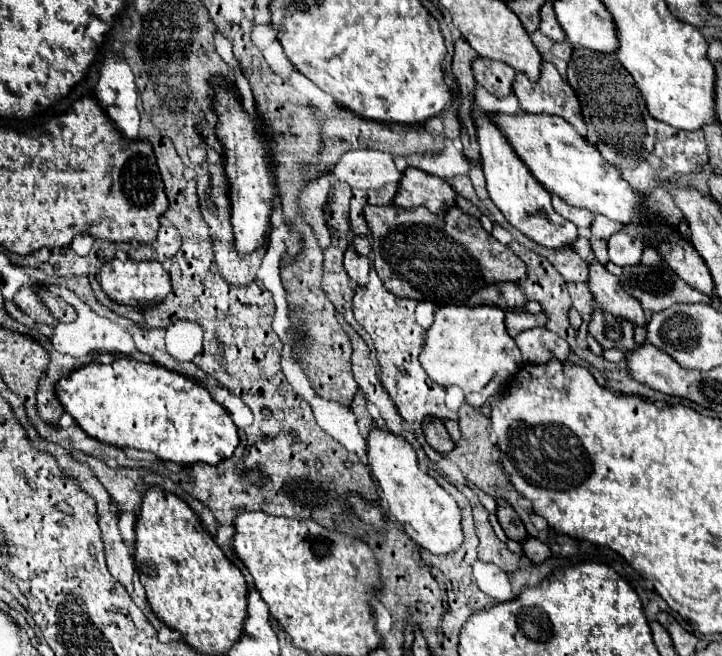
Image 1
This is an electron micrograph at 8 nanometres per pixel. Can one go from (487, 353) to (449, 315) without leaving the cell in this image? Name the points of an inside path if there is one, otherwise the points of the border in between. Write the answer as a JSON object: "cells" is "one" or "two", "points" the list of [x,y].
{"cells":"one","points":[[485,362]]}

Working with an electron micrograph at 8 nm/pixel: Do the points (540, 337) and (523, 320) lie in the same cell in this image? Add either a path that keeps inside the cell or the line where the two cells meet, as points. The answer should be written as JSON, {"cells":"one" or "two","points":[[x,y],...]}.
{"cells":"two","points":[[514,337],[517,337],[521,332],[524,332],[525,330],[531,328],[546,327]]}

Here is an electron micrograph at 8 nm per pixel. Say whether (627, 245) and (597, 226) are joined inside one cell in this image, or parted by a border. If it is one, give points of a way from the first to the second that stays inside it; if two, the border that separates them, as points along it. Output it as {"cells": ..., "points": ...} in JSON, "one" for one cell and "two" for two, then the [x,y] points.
{"cells":"two","points":[[610,261],[608,257],[609,238],[615,232],[620,232],[623,229]]}

